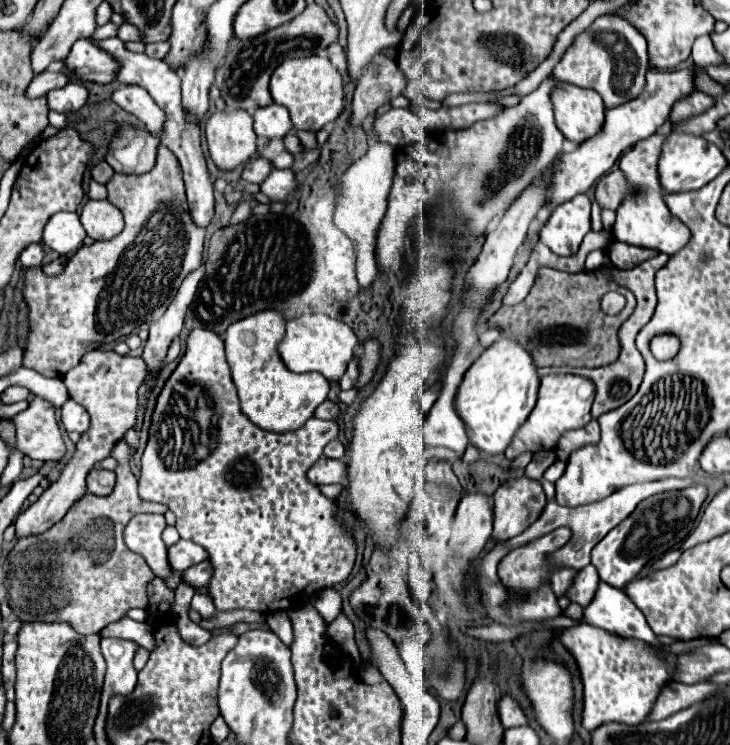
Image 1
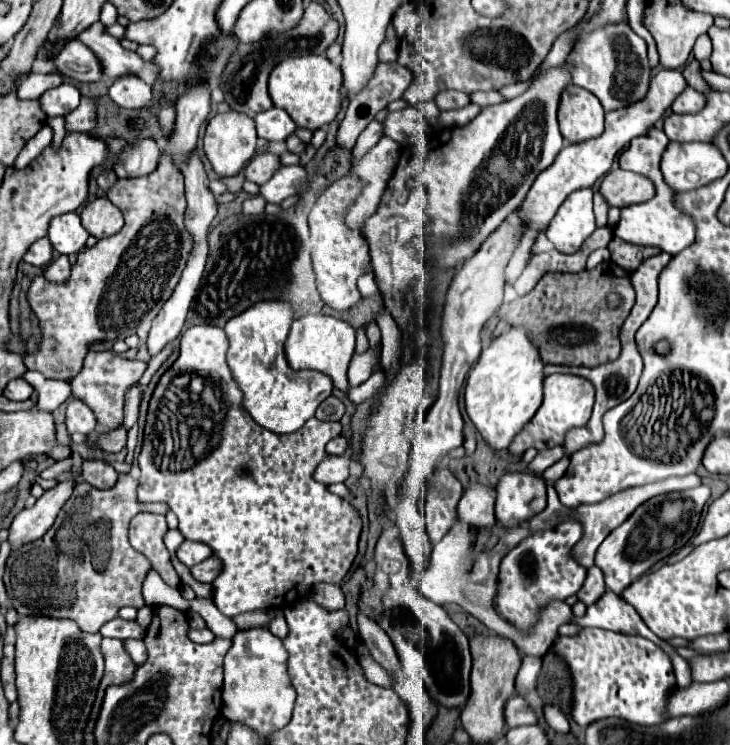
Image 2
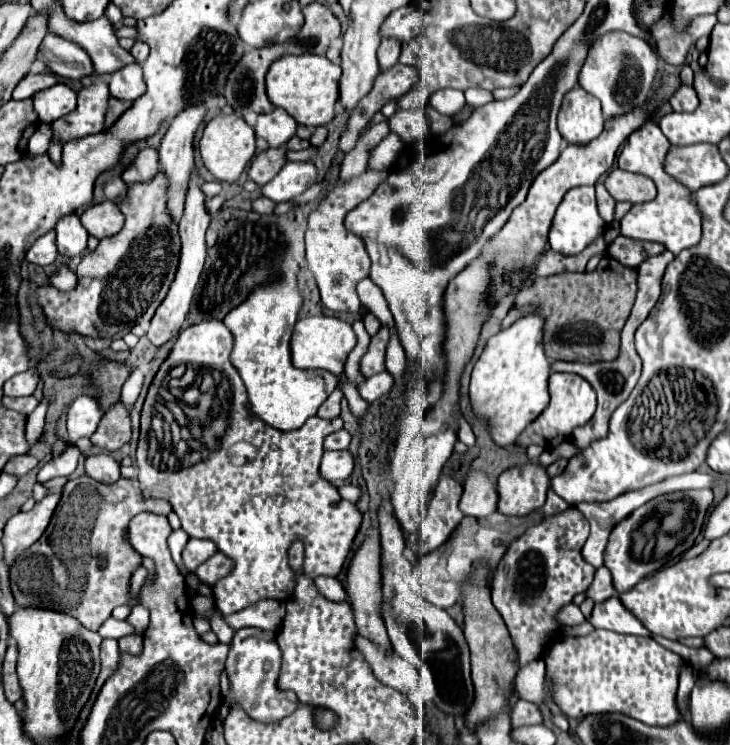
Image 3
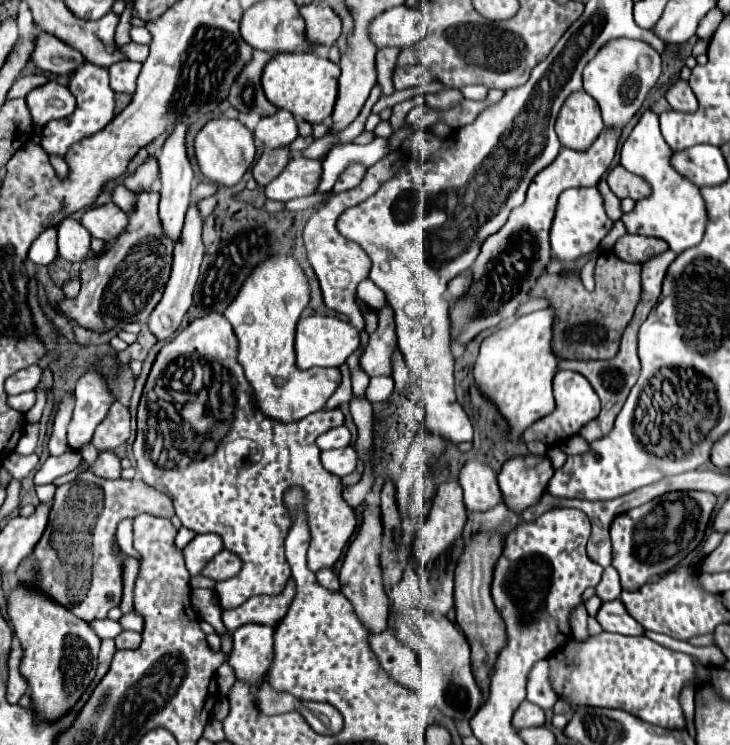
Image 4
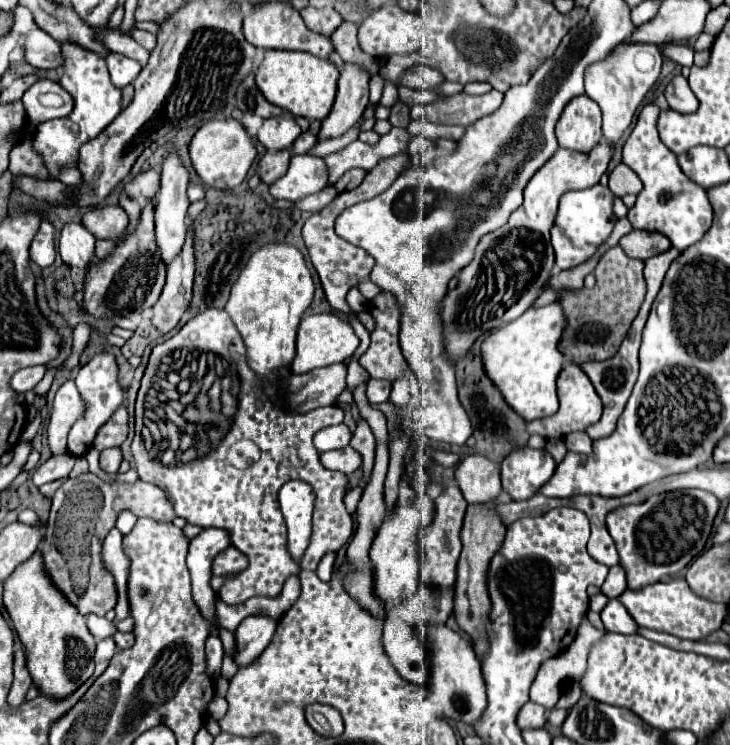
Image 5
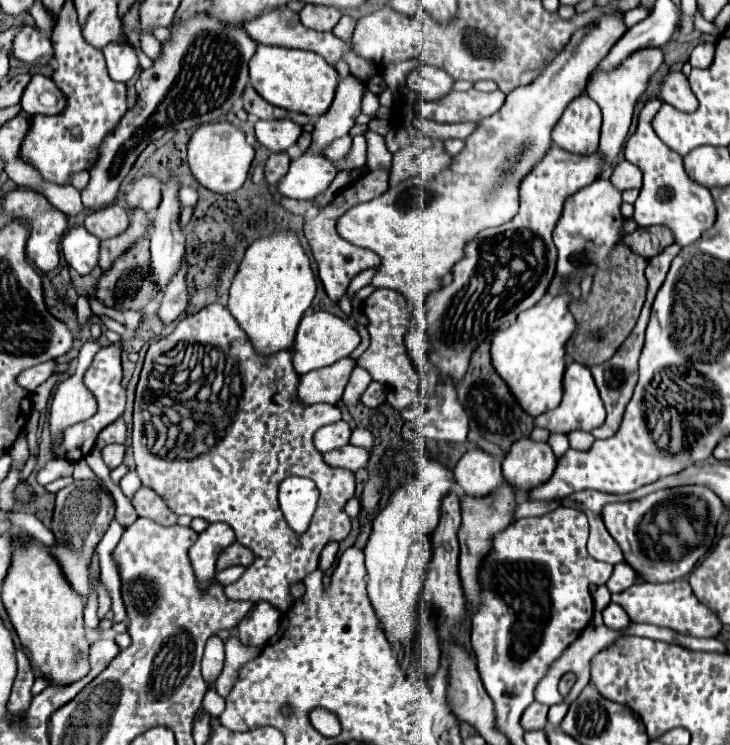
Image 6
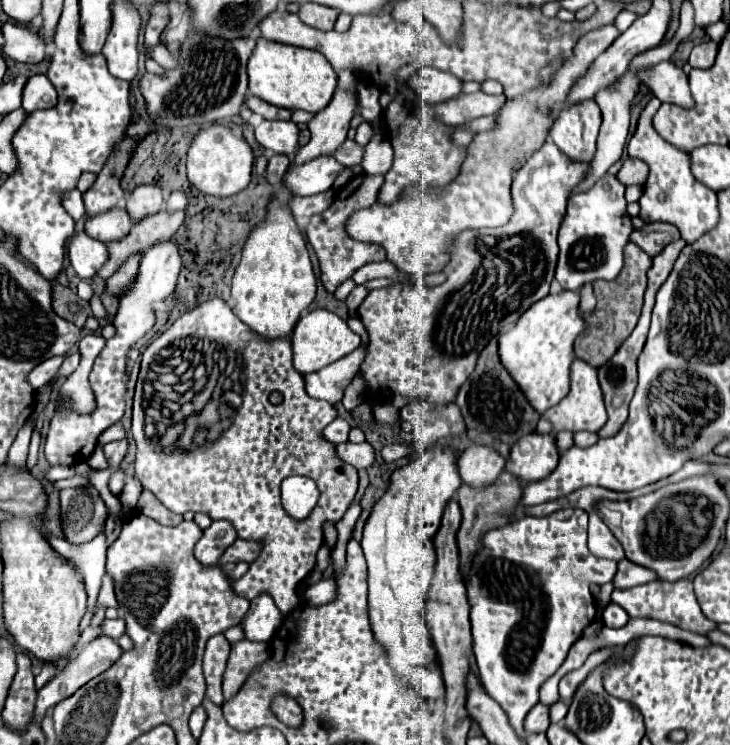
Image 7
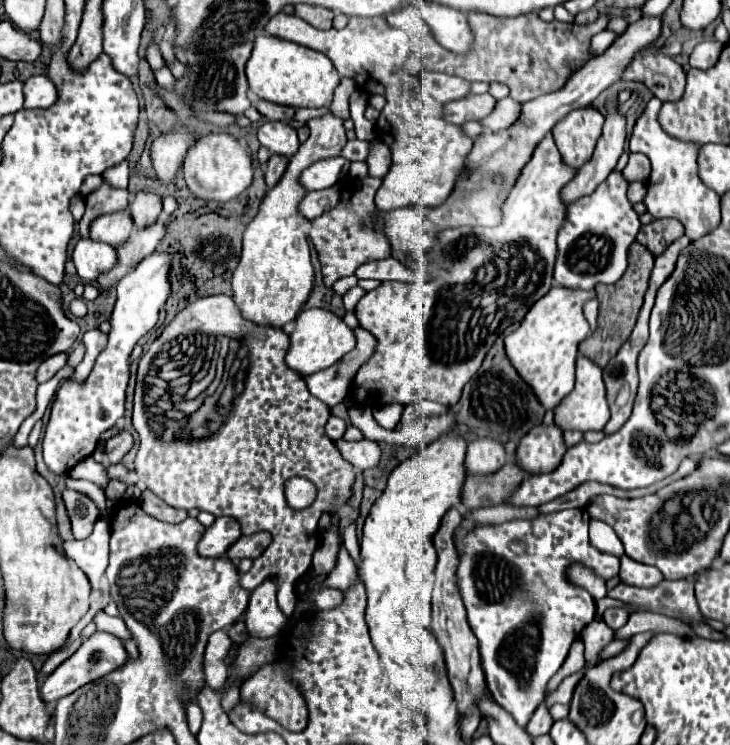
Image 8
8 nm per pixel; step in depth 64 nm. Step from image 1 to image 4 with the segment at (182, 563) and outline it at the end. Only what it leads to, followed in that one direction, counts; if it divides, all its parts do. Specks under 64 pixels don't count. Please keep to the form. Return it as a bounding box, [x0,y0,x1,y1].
[182,534,222,576]

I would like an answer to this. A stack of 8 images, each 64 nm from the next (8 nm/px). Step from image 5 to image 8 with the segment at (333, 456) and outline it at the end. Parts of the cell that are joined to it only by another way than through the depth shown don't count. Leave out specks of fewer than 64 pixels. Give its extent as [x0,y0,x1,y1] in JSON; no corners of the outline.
[336,440,382,470]

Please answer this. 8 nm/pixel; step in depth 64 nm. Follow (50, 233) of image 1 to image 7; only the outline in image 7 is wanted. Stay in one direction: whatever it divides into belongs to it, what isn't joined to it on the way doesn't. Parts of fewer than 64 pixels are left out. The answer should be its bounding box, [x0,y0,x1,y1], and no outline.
[68,232,108,278]

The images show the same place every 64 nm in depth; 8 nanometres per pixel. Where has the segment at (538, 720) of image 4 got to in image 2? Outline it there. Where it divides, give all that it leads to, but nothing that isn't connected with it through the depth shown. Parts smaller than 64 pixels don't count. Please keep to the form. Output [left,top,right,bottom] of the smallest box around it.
[504,696,536,728]

